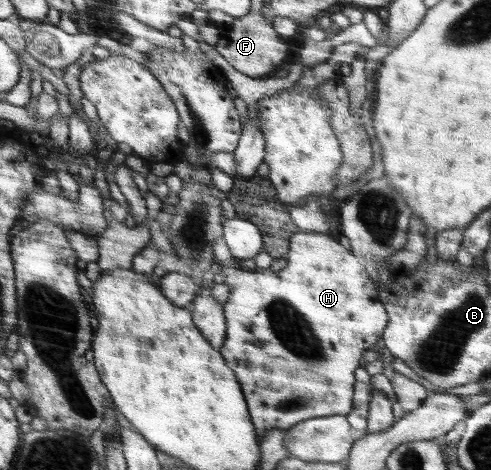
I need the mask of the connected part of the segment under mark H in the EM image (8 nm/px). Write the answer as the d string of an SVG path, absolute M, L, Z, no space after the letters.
M298 230L290 238L290 247L288 251L288 264L280 271L270 272L270 270L262 270L262 272L252 272L252 270L241 269L239 260L231 253L231 249L224 242L222 237L218 237L213 244L214 256L218 264L222 266L224 274L224 283L229 286L230 294L228 300L223 306L224 315L226 315L226 339L224 339L223 348L218 350L228 364L232 364L232 368L236 368L236 376L240 376L240 384L244 384L244 392L248 392L248 408L253 424L255 425L257 436L260 441L263 434L272 429L288 430L295 424L304 420L332 415L347 415L354 410L354 394L357 387L354 385L354 368L358 368L358 362L364 354L364 350L368 350L370 346L376 344L376 336L382 336L384 324L390 324L390 318L384 314L384 305L378 300L378 292L372 284L372 280L368 280L365 266L362 266L354 254L350 254L344 246L340 246L336 240L332 240L330 235L319 232L304 232Z

